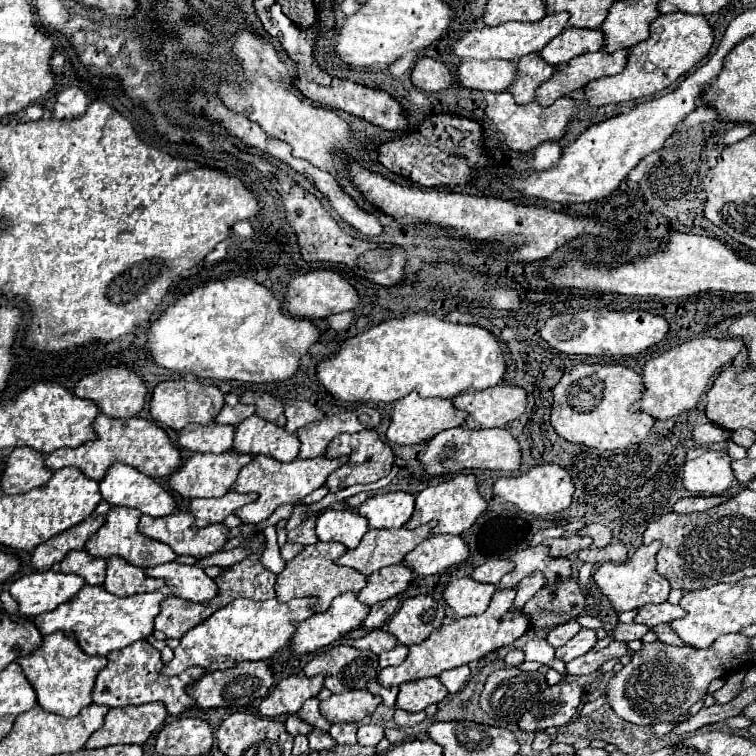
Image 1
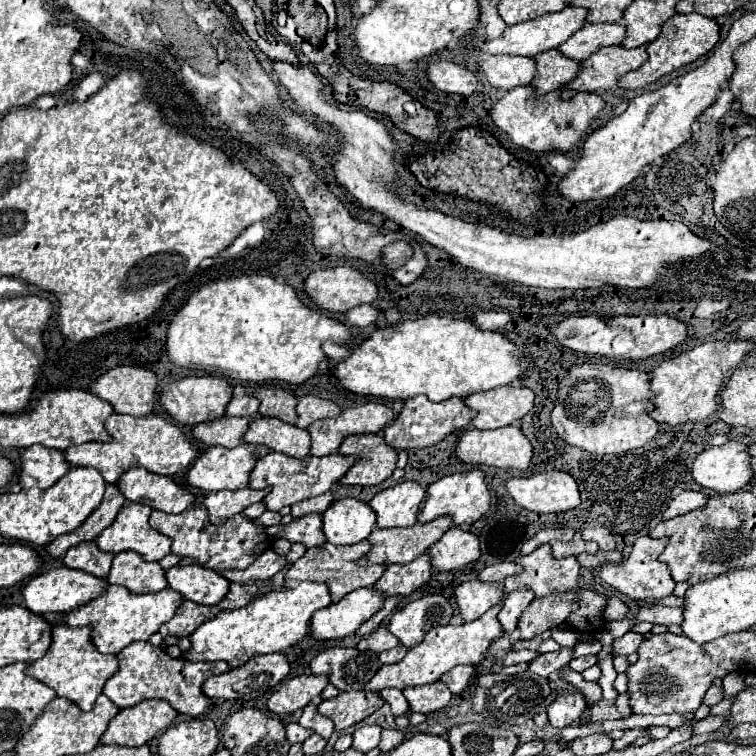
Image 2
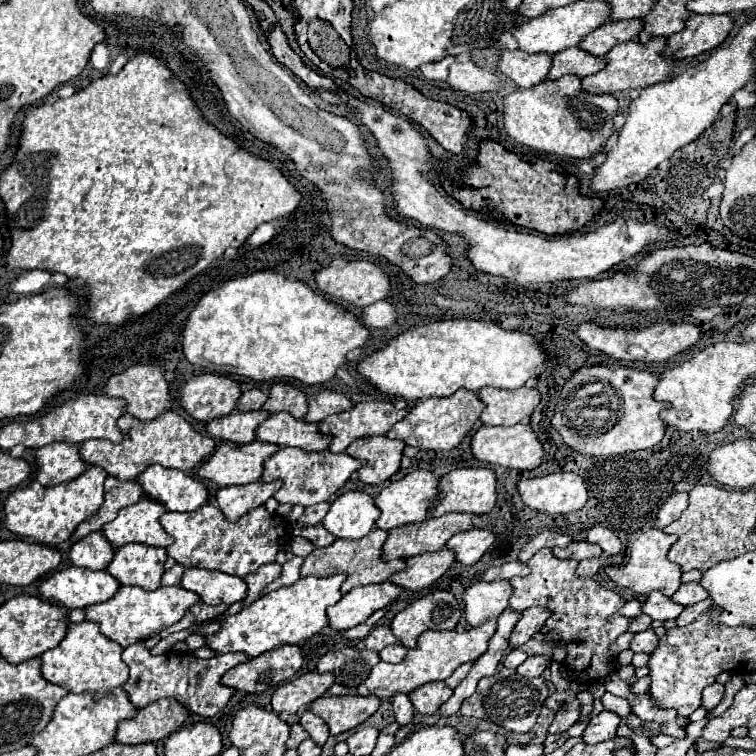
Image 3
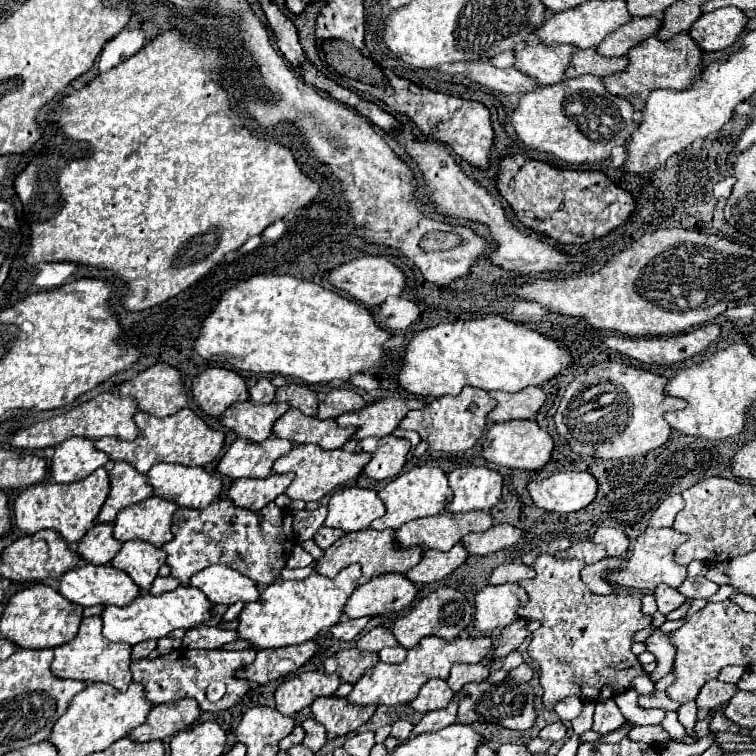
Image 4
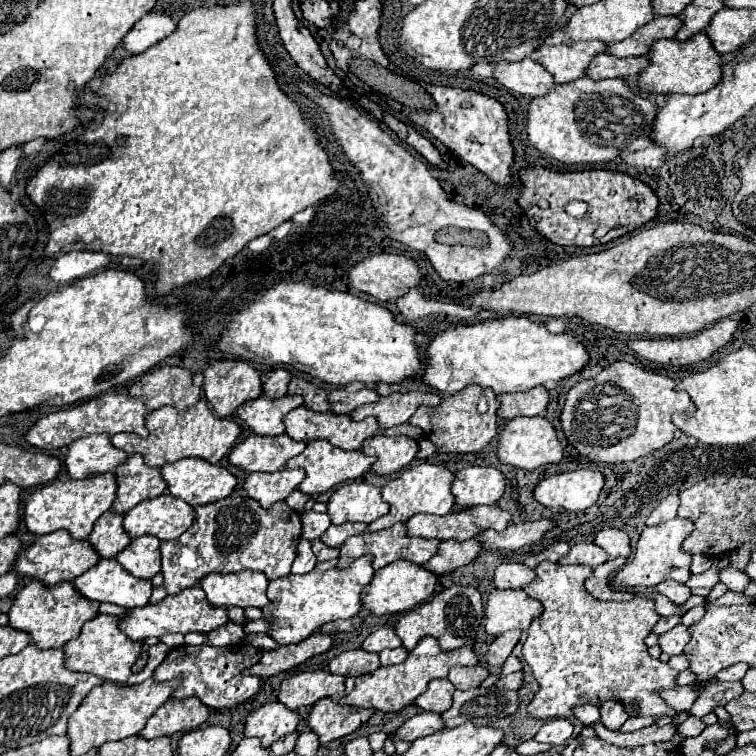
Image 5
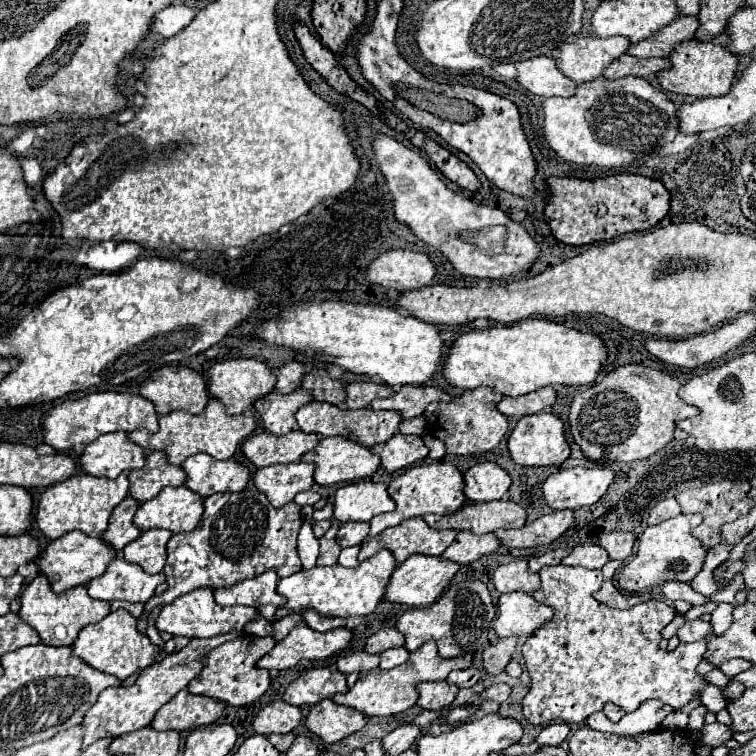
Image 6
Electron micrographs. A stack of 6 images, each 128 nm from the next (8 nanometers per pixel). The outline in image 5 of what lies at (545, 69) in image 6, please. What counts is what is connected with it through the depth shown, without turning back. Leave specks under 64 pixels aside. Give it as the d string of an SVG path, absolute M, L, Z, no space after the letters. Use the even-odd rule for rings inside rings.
M524 58L520 62L496 62L492 76L512 92L518 92L522 96L534 98L534 96L544 96L552 88L556 88L556 82L544 66L540 66L532 58Z

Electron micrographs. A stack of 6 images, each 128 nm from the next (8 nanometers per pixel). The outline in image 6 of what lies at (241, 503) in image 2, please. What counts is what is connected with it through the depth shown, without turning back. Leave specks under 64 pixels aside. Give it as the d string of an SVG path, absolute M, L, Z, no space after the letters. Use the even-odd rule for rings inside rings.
M292 462L292 464L274 464L260 468L254 474L254 486L264 492L274 508L292 502L294 496L302 490L310 490L314 480L314 464Z

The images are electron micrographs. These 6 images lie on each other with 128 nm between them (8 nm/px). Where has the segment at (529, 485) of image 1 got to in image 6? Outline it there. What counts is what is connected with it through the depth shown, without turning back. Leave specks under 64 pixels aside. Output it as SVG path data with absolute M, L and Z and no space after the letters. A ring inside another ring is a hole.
M570 468L550 474L542 484L542 492L552 510L576 510L596 504L612 480L614 472L610 468Z

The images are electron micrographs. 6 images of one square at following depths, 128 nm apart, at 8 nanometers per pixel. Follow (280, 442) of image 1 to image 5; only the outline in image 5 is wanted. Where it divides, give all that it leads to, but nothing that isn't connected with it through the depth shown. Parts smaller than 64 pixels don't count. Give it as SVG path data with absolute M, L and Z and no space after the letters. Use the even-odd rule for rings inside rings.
M298 406L296 410L288 412L288 416L284 416L284 426L286 426L286 434L294 440L302 440L302 442L310 442L310 440L328 440L332 446L342 448L342 450L358 450L362 446L362 442L370 436L378 434L378 424L376 418L366 418L362 422L354 422L350 420L350 416L346 414L332 414L332 412L314 412L306 406Z

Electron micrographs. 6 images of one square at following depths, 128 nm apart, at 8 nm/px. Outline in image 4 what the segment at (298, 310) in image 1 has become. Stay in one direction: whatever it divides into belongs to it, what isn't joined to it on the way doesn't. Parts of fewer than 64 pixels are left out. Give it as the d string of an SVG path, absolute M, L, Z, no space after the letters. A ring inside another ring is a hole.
M364 256L330 270L328 282L334 284L338 290L344 290L352 300L372 308L372 306L380 306L388 296L400 296L406 284L406 276L400 268L396 268L384 256Z

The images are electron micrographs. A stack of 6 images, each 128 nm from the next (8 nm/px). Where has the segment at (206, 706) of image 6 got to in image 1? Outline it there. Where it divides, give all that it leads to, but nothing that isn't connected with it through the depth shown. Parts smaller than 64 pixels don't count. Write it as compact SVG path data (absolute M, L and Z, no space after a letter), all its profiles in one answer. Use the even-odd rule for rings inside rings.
M160 702L142 706L124 706L108 710L104 724L88 738L84 748L102 748L114 744L144 744L150 734L164 724L166 708Z

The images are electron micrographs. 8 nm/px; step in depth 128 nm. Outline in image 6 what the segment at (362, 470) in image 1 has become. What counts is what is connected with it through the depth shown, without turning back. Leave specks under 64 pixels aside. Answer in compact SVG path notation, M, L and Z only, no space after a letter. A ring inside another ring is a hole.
M394 434L384 444L372 446L372 452L380 456L382 468L388 472L402 470L406 466L422 462L428 456L428 448L424 446L420 436L402 436L402 434Z

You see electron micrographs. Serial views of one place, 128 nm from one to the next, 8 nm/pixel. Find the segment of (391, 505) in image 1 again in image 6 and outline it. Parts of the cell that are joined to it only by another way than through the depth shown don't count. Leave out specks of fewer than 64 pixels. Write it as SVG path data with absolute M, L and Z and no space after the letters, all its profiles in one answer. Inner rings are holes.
M432 462L432 464L416 464L408 468L404 474L394 478L388 484L388 494L396 502L396 510L390 514L380 514L370 520L370 536L378 536L382 530L400 524L406 518L424 516L424 514L452 514L464 506L464 480L462 474L452 464Z

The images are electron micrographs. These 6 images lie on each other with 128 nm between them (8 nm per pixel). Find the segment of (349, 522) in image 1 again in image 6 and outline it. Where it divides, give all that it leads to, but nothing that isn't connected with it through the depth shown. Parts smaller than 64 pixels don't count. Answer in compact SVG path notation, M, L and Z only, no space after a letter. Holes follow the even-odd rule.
M360 480L336 490L334 518L340 522L370 522L374 516L392 512L394 500L388 496L384 484Z

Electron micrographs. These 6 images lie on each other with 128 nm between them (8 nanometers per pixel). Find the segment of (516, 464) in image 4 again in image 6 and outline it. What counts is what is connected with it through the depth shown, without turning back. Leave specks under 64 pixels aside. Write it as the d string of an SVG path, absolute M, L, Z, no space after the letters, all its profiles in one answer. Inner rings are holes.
M538 412L520 418L514 430L510 432L508 452L512 460L520 466L552 466L552 464L560 466L570 456L570 446L564 438L562 420L550 412Z

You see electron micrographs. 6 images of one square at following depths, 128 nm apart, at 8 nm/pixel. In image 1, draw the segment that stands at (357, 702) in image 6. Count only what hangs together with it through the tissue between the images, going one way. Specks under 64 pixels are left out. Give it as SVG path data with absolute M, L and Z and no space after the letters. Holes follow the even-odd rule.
M516 588L498 590L492 596L490 606L488 606L488 610L484 614L452 620L450 624L442 624L422 644L410 646L410 654L400 666L390 666L390 668L380 670L380 674L378 674L380 684L382 686L400 686L400 684L410 682L410 680L438 676L444 670L458 668L462 664L470 664L474 660L480 660L488 652L494 652L494 650L502 648L502 646L512 644L516 638L520 638L530 628L530 620L528 620L526 614L512 612L514 596L516 596Z

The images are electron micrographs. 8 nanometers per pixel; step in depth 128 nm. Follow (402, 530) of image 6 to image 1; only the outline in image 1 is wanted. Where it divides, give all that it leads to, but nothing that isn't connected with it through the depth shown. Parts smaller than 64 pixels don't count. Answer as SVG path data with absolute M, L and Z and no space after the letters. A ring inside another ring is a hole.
M316 542L312 546L306 546L298 556L294 556L290 562L286 562L284 570L276 576L276 584L274 584L276 600L288 602L298 596L312 596L318 600L312 606L314 612L324 612L324 610L328 610L330 602L336 596L346 594L346 592L360 592L366 584L366 576L352 568L334 564L334 560L340 558L344 552L346 552L346 546L336 544L336 542Z

